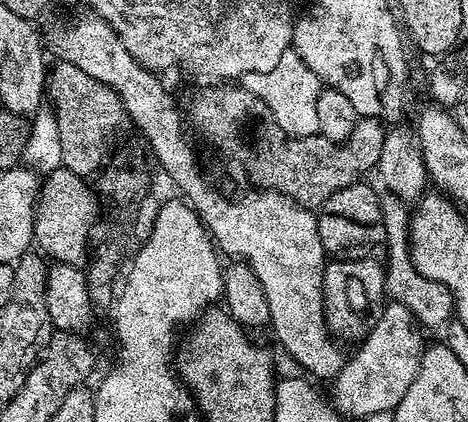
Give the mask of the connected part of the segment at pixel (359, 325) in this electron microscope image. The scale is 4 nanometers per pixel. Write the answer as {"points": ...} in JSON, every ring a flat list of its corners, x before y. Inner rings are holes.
{"points":[[355,255,328,260,323,268,323,313,327,316,327,327,331,330,332,337,343,343,359,343,370,332,372,318,363,317,363,313,374,314,377,307,384,304,388,274,382,260,351,256]]}

